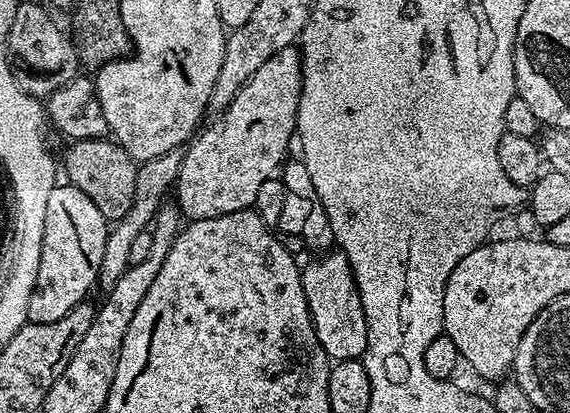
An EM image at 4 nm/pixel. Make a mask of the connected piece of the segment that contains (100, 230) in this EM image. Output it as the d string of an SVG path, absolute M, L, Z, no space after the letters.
M56 184L53 192L49 192L49 201L45 204L45 236L41 240L41 264L37 268L37 284L33 288L33 296L29 296L28 322L36 324L53 324L53 320L61 320L61 316L69 316L77 304L88 297L87 293L96 289L99 281L101 260L109 248L107 242L107 219L97 212L97 204L85 196L76 186Z

